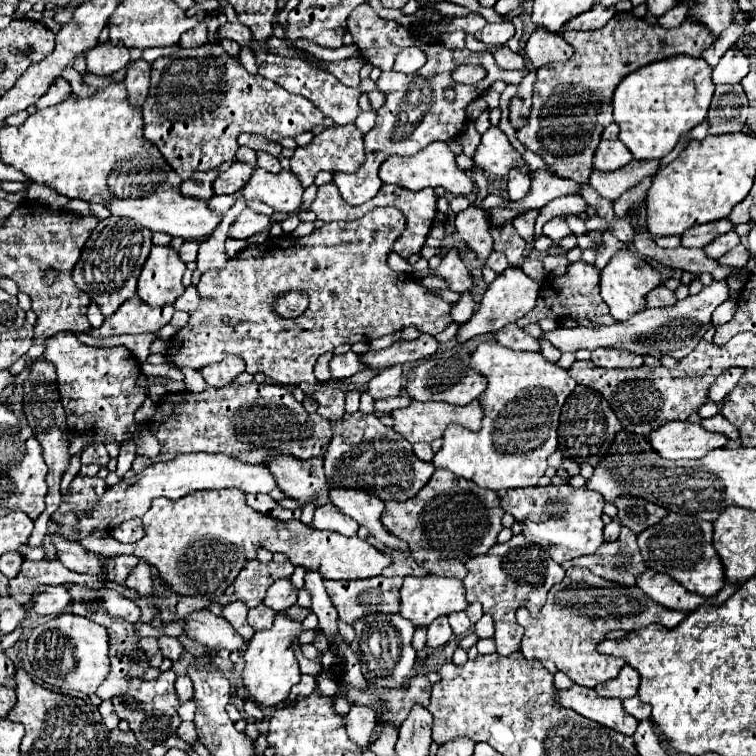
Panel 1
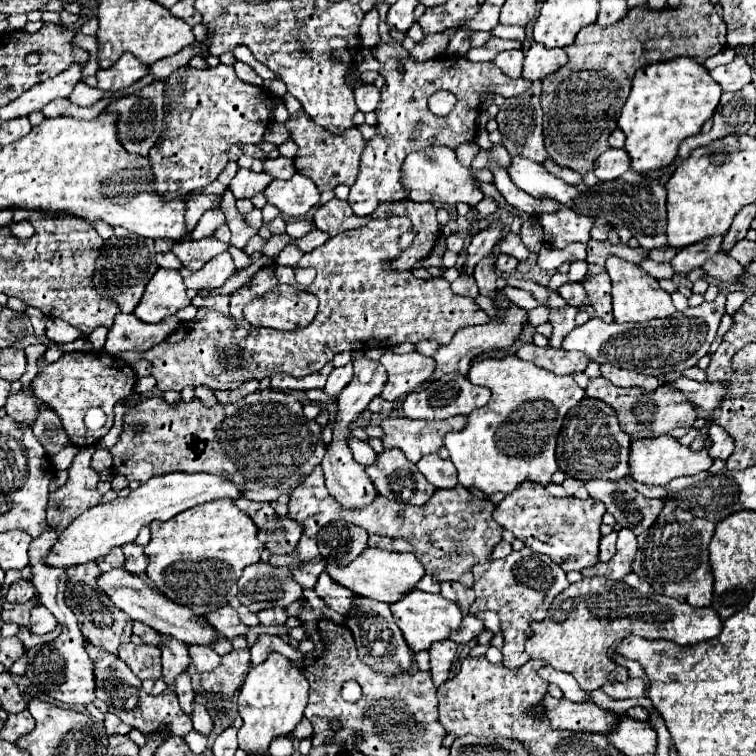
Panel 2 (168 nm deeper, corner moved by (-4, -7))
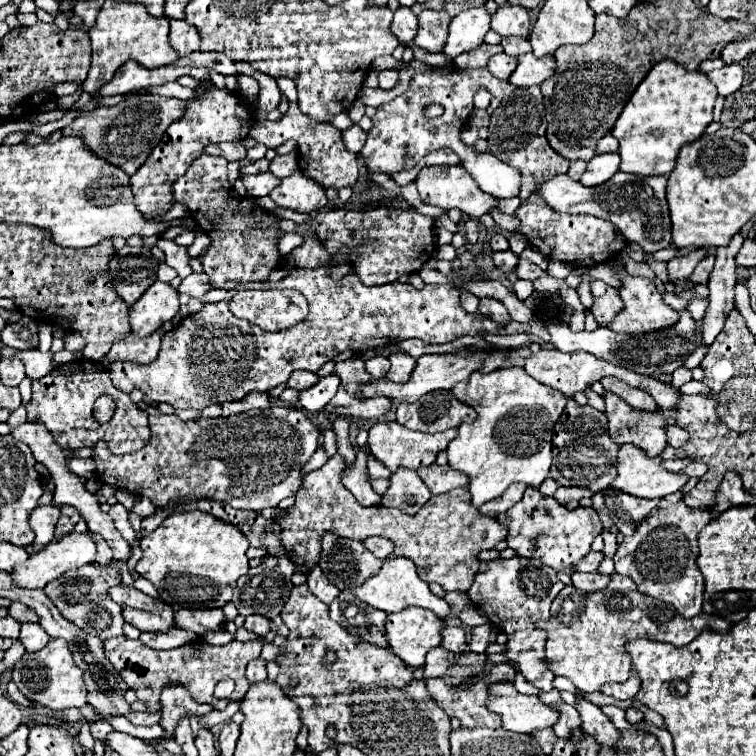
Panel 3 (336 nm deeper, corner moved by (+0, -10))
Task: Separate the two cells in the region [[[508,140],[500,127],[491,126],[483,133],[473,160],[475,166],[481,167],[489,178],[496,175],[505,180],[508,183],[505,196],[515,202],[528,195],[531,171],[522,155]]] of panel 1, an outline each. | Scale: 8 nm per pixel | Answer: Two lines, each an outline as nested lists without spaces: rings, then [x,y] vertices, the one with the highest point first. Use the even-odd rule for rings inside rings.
[[[491,126],[483,133],[473,160],[475,166],[481,167],[489,178],[496,175],[506,180],[511,169],[518,169],[524,175],[531,175],[526,161],[508,140],[498,126]]]
[[[511,169],[505,183],[508,183],[508,187],[506,187],[508,193],[505,193],[505,196],[512,202],[524,199],[531,187],[530,177],[520,173],[518,169]]]

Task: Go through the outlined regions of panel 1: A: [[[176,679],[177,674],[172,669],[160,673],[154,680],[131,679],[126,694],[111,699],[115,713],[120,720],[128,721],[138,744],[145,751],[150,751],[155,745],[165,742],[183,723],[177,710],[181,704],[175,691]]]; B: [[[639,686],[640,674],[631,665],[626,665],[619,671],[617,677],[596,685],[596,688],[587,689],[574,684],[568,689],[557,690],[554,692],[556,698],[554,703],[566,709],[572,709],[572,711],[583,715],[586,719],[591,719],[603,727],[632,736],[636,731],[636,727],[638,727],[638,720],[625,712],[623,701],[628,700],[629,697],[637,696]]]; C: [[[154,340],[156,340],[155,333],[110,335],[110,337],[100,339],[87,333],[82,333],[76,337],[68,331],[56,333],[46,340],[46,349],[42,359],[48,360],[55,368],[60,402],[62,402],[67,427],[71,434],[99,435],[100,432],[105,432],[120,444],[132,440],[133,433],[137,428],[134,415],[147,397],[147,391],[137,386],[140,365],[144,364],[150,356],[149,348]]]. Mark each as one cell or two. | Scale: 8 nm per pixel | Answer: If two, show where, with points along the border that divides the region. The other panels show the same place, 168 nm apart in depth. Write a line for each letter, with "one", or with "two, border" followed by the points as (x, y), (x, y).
A: one
B: two, border (595, 688), (602, 697), (612, 697), (622, 702)
C: two, border (78, 337), (81, 342), (90, 346), (109, 347), (124, 345), (140, 364)

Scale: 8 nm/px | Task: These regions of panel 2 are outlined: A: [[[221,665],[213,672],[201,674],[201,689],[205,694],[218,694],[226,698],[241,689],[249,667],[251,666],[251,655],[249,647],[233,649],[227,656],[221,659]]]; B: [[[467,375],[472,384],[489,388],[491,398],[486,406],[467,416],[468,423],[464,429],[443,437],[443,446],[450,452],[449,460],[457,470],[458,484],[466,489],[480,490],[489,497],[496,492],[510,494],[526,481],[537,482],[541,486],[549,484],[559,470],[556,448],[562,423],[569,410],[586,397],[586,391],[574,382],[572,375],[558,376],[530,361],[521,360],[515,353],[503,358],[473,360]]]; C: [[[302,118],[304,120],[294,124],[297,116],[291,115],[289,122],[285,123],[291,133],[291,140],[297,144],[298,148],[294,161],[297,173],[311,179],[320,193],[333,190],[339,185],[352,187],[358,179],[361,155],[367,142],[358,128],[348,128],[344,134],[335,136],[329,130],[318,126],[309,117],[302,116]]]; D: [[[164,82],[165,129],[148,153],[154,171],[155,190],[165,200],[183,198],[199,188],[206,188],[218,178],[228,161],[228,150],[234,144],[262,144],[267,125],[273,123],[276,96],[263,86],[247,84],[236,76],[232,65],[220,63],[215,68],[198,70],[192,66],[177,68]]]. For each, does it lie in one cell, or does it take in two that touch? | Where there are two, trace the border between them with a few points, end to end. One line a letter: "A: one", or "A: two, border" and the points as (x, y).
A: one
B: one
C: one
D: one

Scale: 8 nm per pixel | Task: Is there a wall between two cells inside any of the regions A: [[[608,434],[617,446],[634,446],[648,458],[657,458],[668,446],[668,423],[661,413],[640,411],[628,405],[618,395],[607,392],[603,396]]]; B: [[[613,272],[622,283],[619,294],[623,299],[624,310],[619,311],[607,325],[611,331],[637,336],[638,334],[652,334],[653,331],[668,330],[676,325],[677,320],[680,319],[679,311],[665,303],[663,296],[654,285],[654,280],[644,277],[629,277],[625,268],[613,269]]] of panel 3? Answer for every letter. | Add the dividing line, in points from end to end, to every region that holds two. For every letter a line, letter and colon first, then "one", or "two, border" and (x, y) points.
A: one
B: one

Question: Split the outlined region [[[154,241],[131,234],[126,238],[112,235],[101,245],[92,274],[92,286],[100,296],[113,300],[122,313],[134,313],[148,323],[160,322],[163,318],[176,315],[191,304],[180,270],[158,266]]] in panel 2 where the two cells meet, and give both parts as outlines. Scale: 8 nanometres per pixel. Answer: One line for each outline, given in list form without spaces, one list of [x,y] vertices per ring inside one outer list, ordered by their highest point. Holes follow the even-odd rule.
[[[131,234],[126,238],[112,235],[101,245],[100,255],[97,256],[93,269],[92,286],[100,296],[113,300],[122,313],[134,312],[144,295],[146,284],[158,270],[154,241]]]
[[[158,267],[133,313],[143,322],[160,322],[191,304],[186,290],[180,270]]]

